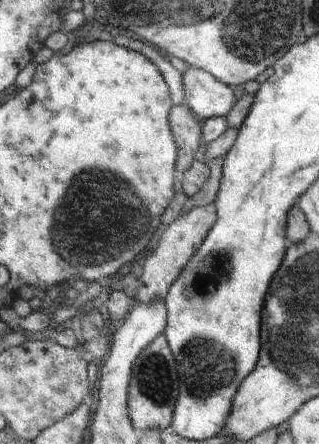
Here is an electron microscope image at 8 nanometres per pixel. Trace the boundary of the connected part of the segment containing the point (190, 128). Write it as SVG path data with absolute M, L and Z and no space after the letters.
M187 105L172 107L171 133L176 133L176 145L180 145L180 172L188 171L193 164L194 153L200 147L200 139L203 139L202 125L200 121L188 111Z

